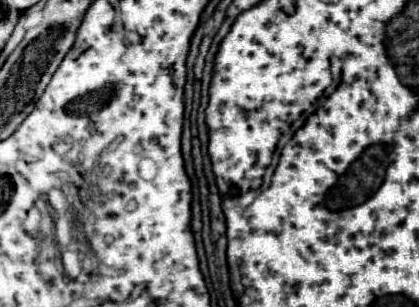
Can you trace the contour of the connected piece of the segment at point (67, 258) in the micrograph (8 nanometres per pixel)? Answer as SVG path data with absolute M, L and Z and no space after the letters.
M62 251L61 260L68 278L76 278L81 273L82 259L78 252Z

